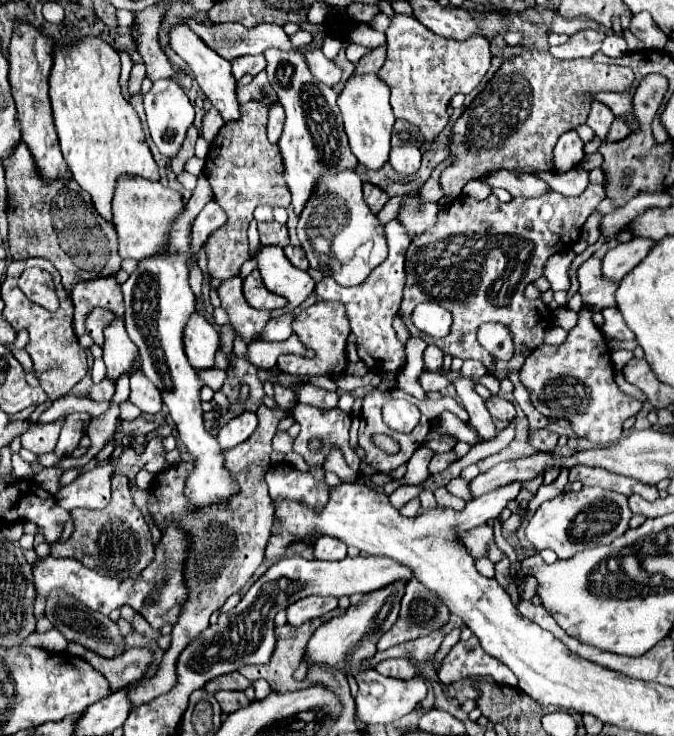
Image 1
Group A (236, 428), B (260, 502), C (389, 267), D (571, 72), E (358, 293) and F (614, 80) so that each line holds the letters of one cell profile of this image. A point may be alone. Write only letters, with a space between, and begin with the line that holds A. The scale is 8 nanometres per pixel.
A
B
C E
D F

